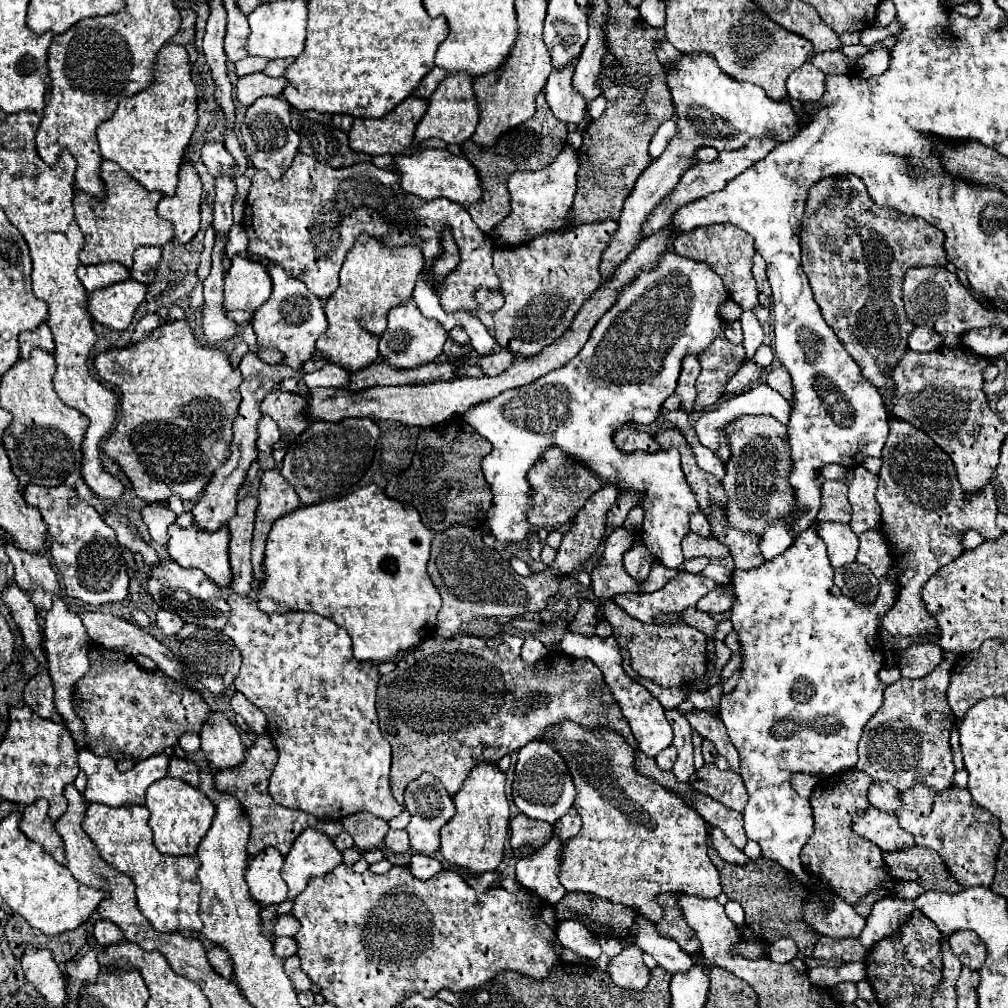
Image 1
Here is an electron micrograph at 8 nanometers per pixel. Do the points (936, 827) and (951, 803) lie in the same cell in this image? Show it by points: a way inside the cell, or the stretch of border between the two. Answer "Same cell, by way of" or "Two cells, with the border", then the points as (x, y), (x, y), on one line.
Same cell, by way of (935, 826)

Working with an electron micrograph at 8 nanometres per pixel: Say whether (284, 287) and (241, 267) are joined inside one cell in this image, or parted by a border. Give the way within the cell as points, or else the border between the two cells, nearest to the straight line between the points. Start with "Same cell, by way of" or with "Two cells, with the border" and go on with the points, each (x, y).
Two cells, with the border (254, 313), (257, 308), (260, 308), (269, 300), (273, 289), (271, 277), (259, 259)

